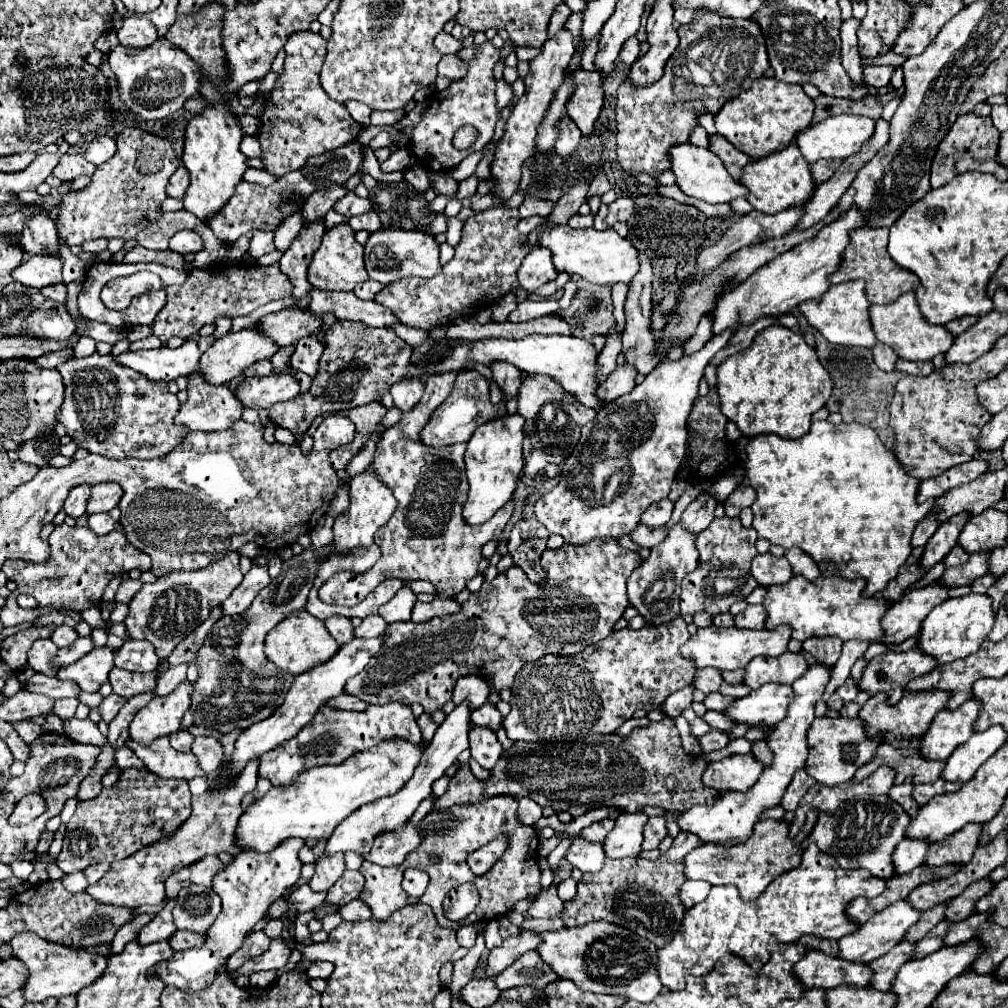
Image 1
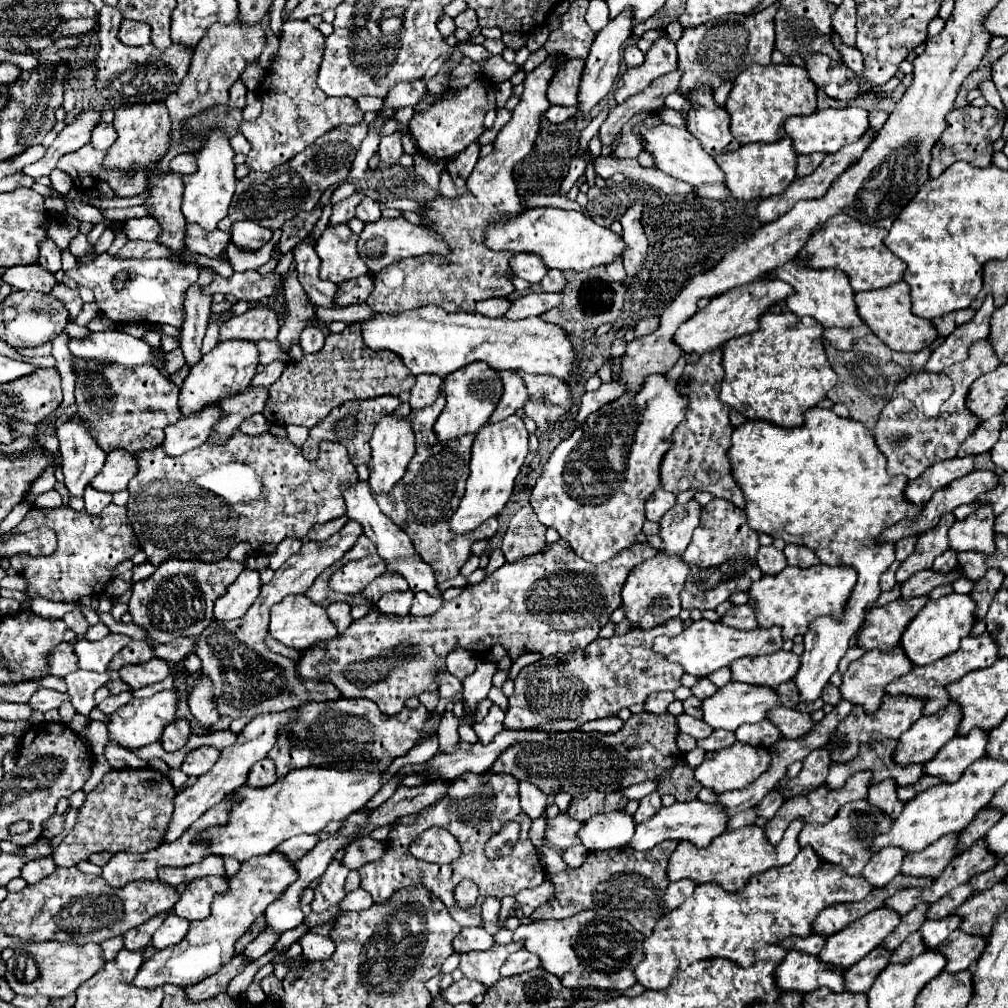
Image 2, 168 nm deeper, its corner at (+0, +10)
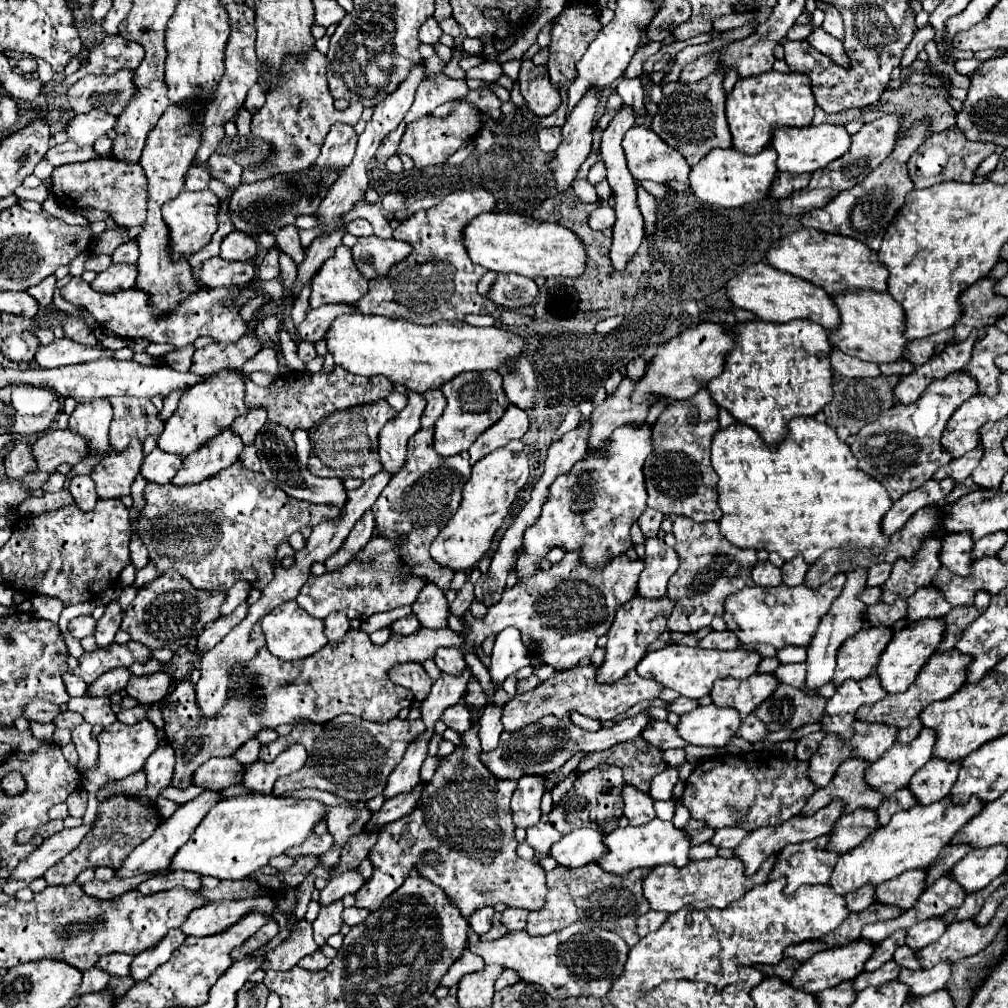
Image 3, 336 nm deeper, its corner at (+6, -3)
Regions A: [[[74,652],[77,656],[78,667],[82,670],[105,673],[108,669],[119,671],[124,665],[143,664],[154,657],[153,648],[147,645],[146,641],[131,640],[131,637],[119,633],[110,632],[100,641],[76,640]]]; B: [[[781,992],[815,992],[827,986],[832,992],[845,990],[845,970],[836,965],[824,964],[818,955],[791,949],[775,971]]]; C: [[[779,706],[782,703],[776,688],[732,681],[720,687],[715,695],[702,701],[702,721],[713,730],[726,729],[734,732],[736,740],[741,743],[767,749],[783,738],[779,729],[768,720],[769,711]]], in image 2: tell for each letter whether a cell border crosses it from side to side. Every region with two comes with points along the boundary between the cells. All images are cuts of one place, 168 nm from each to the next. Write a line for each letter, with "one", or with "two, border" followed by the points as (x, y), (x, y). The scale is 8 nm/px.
A: two, border (131, 641), (110, 660), (108, 668)
B: one
C: two, border (767, 719), (764, 718), (753, 723), (744, 723), (734, 732)

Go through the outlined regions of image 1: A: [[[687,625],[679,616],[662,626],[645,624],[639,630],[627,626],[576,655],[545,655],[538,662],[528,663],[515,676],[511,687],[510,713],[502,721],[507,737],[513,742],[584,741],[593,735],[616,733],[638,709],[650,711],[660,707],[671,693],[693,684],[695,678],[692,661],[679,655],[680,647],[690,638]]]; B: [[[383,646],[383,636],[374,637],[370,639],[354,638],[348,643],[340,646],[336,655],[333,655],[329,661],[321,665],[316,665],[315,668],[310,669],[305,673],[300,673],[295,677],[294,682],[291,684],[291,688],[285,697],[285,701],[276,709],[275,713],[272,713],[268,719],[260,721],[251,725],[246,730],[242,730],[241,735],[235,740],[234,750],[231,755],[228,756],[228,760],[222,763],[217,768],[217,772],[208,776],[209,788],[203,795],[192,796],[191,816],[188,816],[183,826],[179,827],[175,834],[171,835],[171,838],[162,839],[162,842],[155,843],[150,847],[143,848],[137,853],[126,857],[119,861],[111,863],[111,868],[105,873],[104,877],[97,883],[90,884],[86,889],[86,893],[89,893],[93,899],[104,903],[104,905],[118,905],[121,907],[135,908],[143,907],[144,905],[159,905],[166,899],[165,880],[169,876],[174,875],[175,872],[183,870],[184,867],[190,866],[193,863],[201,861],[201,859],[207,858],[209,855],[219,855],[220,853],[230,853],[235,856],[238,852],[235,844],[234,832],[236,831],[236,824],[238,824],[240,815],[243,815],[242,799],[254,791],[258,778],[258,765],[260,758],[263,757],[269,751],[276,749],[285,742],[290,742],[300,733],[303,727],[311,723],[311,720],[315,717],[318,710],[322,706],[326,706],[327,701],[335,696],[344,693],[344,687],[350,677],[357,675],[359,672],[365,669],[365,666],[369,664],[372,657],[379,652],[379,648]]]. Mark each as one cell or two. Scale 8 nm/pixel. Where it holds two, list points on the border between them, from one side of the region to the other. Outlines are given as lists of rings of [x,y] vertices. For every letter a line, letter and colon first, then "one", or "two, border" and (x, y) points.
A: one
B: two, border (259, 760), (252, 759), (231, 785), (216, 791), (208, 790)

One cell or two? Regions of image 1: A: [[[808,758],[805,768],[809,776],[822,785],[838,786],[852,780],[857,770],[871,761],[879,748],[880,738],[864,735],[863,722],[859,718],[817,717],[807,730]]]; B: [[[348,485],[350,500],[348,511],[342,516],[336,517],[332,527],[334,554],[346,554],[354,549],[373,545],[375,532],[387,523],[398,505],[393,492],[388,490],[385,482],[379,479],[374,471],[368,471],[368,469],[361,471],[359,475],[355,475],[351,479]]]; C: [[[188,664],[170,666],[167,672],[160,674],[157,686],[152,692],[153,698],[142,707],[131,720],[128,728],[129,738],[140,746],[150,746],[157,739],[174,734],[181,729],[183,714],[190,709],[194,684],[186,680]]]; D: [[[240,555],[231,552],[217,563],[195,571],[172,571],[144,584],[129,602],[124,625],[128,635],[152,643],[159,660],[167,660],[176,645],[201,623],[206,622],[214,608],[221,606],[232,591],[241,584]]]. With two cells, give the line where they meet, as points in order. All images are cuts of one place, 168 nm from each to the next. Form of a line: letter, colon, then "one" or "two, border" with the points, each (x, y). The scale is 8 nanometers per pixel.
A: one
B: one
C: two, border (185, 680), (170, 693), (153, 698)
D: one

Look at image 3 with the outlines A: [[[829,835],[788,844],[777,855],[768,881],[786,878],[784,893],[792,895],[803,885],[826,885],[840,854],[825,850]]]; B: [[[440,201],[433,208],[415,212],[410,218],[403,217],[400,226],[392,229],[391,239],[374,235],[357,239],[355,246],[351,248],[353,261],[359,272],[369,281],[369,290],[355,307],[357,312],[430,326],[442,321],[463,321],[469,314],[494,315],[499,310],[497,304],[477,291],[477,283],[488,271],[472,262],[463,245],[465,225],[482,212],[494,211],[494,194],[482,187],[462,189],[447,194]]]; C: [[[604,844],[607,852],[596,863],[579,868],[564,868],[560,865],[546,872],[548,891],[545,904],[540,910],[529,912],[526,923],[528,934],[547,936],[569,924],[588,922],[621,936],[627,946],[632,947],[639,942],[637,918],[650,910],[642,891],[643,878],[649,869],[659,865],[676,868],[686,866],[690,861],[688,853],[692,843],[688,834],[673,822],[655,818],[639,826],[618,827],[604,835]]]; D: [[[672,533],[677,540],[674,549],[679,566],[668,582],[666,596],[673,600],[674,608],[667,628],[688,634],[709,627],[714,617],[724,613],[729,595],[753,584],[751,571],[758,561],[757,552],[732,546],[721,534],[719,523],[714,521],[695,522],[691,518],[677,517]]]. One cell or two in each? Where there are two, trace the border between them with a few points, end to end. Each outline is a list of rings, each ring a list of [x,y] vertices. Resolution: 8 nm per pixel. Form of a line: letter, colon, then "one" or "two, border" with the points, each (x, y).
A: one
B: two, border (392, 237), (405, 241), (410, 246), (410, 251), (386, 273), (369, 281)
C: two, border (595, 863), (605, 871), (615, 874), (626, 873), (638, 867), (646, 867), (648, 869)
D: one

